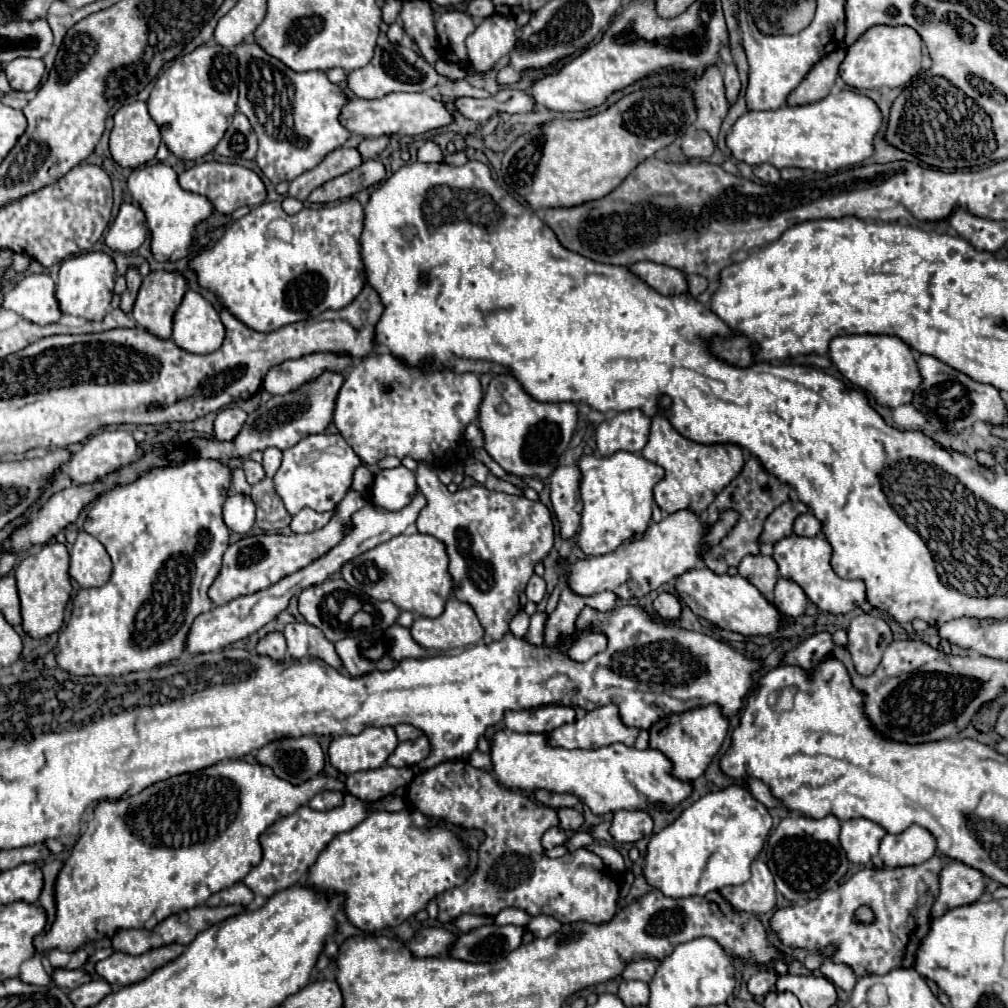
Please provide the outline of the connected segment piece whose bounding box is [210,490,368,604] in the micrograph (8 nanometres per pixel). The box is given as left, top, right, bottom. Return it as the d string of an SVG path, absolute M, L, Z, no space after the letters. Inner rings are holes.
M350 490L346 494L346 498L338 504L330 522L322 530L314 530L308 534L290 534L290 536L262 534L258 538L250 536L250 538L242 538L238 542L230 544L226 554L224 554L222 570L220 570L214 586L210 588L212 602L214 604L228 604L230 600L234 600L238 596L246 596L246 594L254 594L258 590L264 590L264 588L276 584L278 580L282 580L284 576L302 570L304 566L308 566L316 558L324 556L330 548L334 548L338 542L344 540L346 530L350 528L352 514L358 512L366 504L368 504L368 500L364 494Z

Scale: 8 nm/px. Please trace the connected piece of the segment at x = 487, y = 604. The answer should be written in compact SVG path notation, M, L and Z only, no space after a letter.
M420 462L420 464L418 464L416 480L418 480L418 490L424 494L424 498L426 498L426 502L428 502L428 504L422 508L422 512L420 512L418 520L416 520L418 530L420 530L422 534L430 534L430 536L434 536L434 538L438 538L438 540L442 540L442 542L446 544L446 550L448 550L448 556L450 556L450 574L452 574L454 584L456 584L454 596L456 596L458 600L462 600L462 602L468 602L468 604L476 610L476 614L480 616L480 622L482 622L482 626L484 626L484 630L486 630L484 642L494 642L494 640L502 638L502 636L508 632L508 624L510 624L512 616L514 616L516 612L520 612L520 610L526 606L526 602L528 602L524 590L526 590L526 584L528 584L530 576L534 574L534 566L536 566L538 562L542 562L542 560L550 554L550 550L552 550L552 546L554 546L554 522L552 522L550 510L548 510L540 500L528 500L528 498L524 498L524 496L512 496L512 494L504 494L504 492L492 492L492 490L488 490L488 488L484 488L484 486L480 486L480 484L470 486L470 488L460 488L458 492L452 494L452 492L448 492L448 488L438 480L436 468L430 468L426 462Z

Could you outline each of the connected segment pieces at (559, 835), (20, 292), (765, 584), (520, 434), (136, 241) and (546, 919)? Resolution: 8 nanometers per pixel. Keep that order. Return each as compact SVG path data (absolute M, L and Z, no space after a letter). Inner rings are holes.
M550 828L550 830L542 836L542 846L544 846L546 850L550 850L550 848L554 848L554 846L560 846L560 844L564 844L564 842L566 842L566 834L564 834L562 828Z
M28 274L4 296L2 308L20 314L34 324L56 322L62 312L54 296L54 282L48 274Z
M746 556L738 564L738 574L746 578L750 584L754 584L766 598L772 598L772 590L778 580L778 566L772 556Z
M498 374L490 380L478 420L486 438L484 448L506 472L516 476L548 478L558 466L558 456L570 444L578 416L574 402L538 402L512 374Z
M124 202L120 206L120 212L110 226L106 234L106 244L116 250L116 252L134 252L140 248L140 244L146 240L146 216L144 212L130 204Z
M536 916L536 918L532 918L532 920L528 922L526 928L528 928L536 938L548 938L550 934L554 934L554 932L560 930L560 922L554 920L554 918L550 918L550 916Z

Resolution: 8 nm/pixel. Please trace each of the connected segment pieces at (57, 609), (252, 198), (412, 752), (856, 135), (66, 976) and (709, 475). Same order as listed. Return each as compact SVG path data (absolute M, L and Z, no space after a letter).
M60 542L44 544L34 554L26 556L18 568L16 568L16 580L18 580L18 594L22 602L22 626L24 632L32 638L46 638L52 632L58 632L64 622L64 610L70 600L72 584L70 584L70 556L68 548Z
M204 162L198 164L178 176L178 182L184 190L206 196L214 210L220 214L232 214L236 208L250 206L250 204L262 204L266 200L266 188L260 176L244 166L238 164L222 164L222 162Z
M426 736L414 740L414 742L400 742L398 748L394 750L394 754L388 758L390 766L396 768L408 768L418 764L420 760L428 758L430 754L430 740Z
M844 90L844 92L828 94L826 98L806 106L782 106L778 110L746 112L734 124L732 132L726 138L726 144L732 150L734 158L750 166L768 162L776 168L796 166L796 168L808 168L814 172L836 172L840 168L860 164L864 158L870 158L874 154L874 136L878 134L880 126L882 126L882 112L878 104L860 92Z
M58 968L58 970L54 972L54 982L56 982L56 986L60 986L60 988L70 988L70 990L74 990L74 988L78 988L78 986L90 982L90 980L92 980L92 976L90 976L86 970L82 970L82 968L78 968L78 970Z
M654 416L652 418L652 430L650 430L650 440L642 450L642 456L658 466L664 468L666 476L662 482L656 484L654 488L654 498L656 504L660 506L662 512L678 512L684 508L690 508L698 514L702 514L710 502L742 472L744 466L744 452L742 448L734 444L698 444L682 434L678 434L672 424L662 418Z

